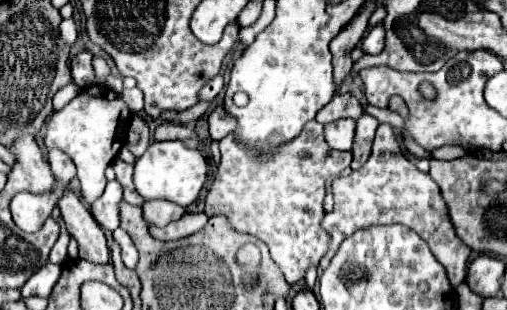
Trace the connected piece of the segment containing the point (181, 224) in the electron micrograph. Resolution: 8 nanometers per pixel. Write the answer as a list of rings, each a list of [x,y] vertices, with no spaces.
[[[203,212],[199,214],[185,214],[183,218],[171,222],[167,228],[157,228],[157,226],[149,226],[149,232],[153,238],[157,240],[181,240],[181,238],[187,238],[195,232],[199,232],[205,224],[207,224],[207,216]]]

